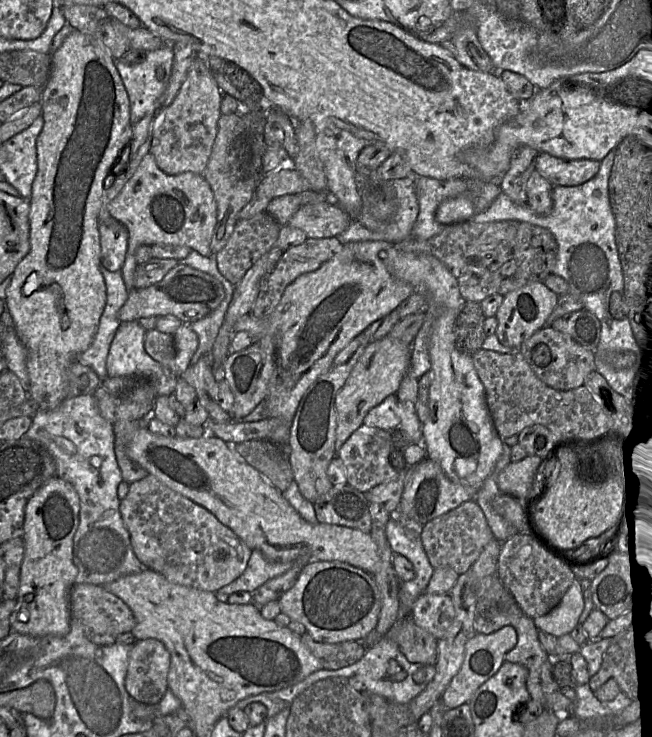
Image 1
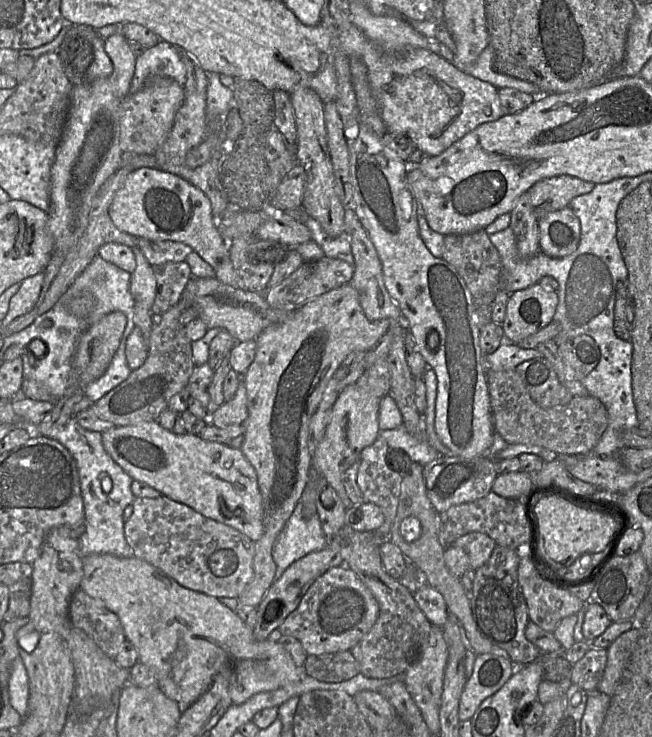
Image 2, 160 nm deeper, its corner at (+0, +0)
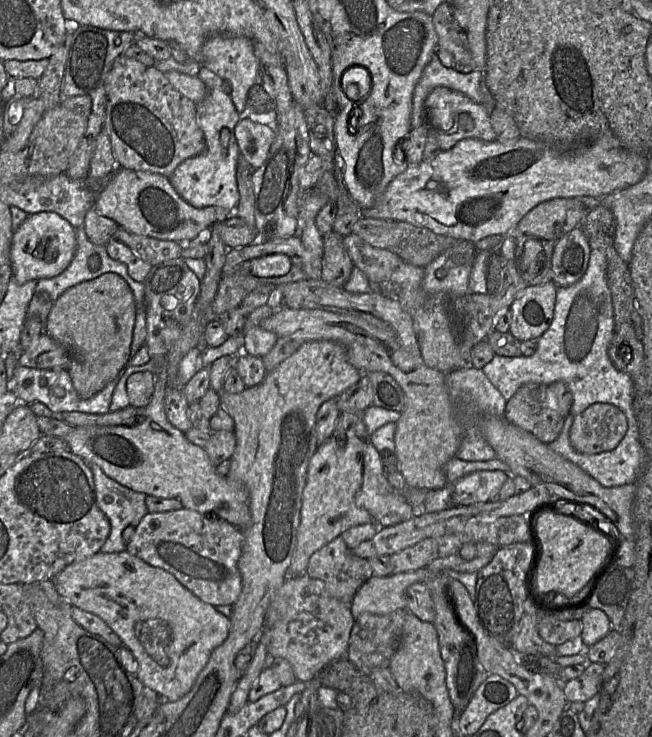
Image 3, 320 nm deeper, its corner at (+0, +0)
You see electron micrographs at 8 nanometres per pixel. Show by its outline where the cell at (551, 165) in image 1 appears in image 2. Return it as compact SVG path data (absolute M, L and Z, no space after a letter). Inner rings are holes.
M561 175L541 180L528 191L537 222L545 214L569 207L572 199L589 193L594 184L579 178Z

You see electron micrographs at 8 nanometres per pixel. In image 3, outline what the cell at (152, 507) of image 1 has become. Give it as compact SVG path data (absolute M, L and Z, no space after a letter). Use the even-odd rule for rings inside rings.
M182 508L148 512L135 527L125 550L147 564L167 571L197 598L215 607L233 605L241 592L238 560L242 545L242 531L227 521Z

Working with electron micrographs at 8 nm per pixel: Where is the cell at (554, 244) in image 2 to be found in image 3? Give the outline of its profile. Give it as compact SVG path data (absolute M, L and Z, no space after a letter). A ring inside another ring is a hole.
M580 226L564 235L554 246L551 257L552 281L557 287L569 287L585 274L591 248Z

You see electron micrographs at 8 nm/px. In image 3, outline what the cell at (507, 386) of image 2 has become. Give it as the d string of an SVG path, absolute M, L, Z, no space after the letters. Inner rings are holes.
M597 402L574 416L569 438L582 454L599 454L615 449L628 428L627 418L615 405Z

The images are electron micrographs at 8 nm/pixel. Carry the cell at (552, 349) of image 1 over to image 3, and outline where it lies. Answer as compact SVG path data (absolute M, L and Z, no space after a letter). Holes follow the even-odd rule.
M529 383L520 387L507 401L504 415L506 421L533 434L545 444L556 440L565 421L565 417L549 406L547 401L547 388L548 385L536 383Z

